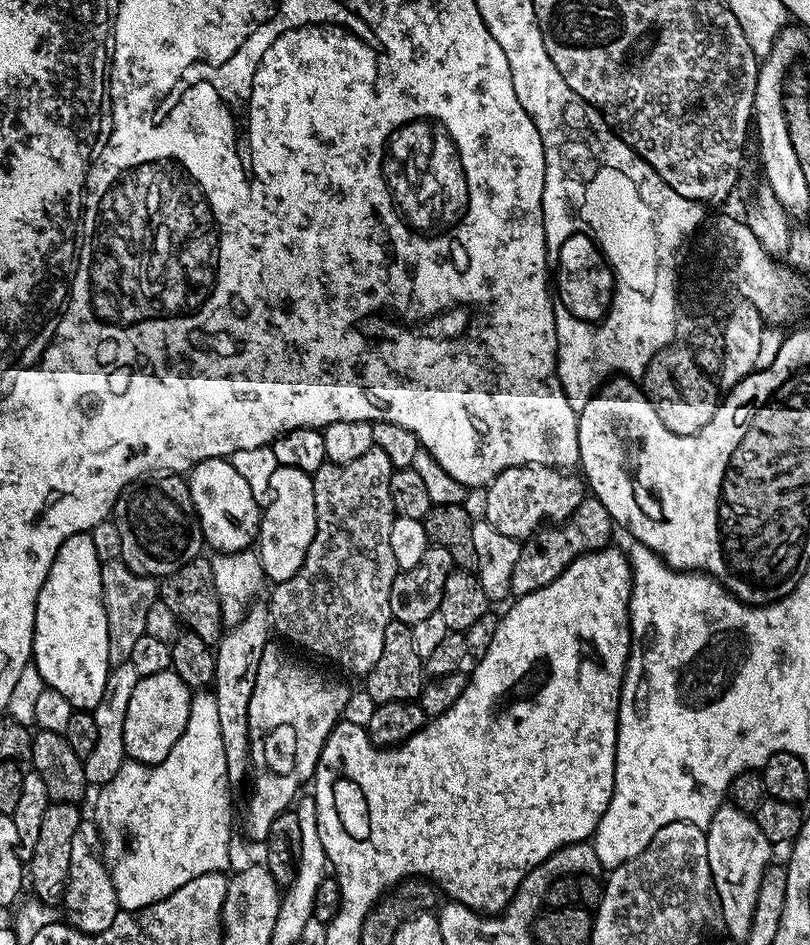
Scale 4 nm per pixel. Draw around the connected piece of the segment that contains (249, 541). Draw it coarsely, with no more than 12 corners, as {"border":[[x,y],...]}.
{"border":[[231,459],[187,481],[205,545],[251,549],[262,508]]}

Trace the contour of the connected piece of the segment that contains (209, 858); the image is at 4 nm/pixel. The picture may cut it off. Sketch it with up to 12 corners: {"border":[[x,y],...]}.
{"border":[[192,697],[162,762],[97,791],[101,841],[137,912],[227,869],[232,800],[218,706]]}

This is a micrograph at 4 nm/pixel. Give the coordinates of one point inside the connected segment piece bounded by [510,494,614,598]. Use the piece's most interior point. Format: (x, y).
(542, 557)

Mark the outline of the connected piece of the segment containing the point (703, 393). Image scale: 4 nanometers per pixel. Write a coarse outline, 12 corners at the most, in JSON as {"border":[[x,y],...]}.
{"border":[[687,343],[650,358],[644,397],[662,426],[689,436],[710,418],[718,384]]}

